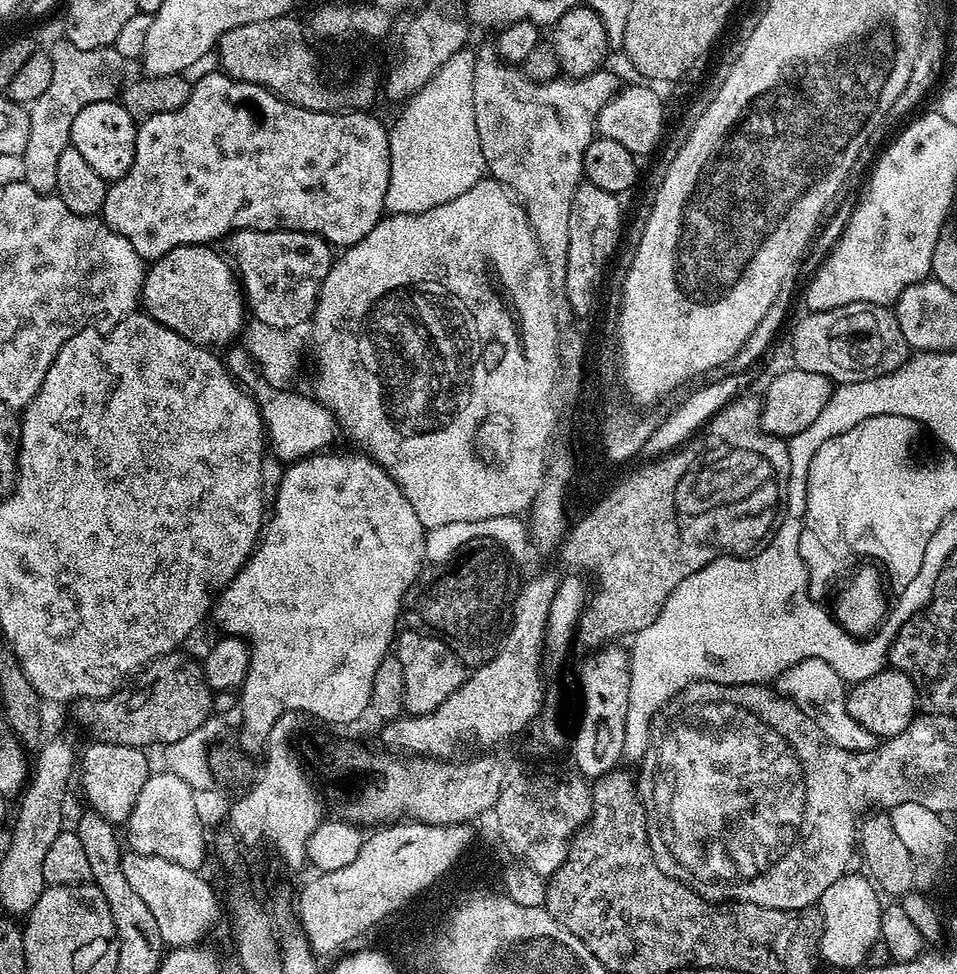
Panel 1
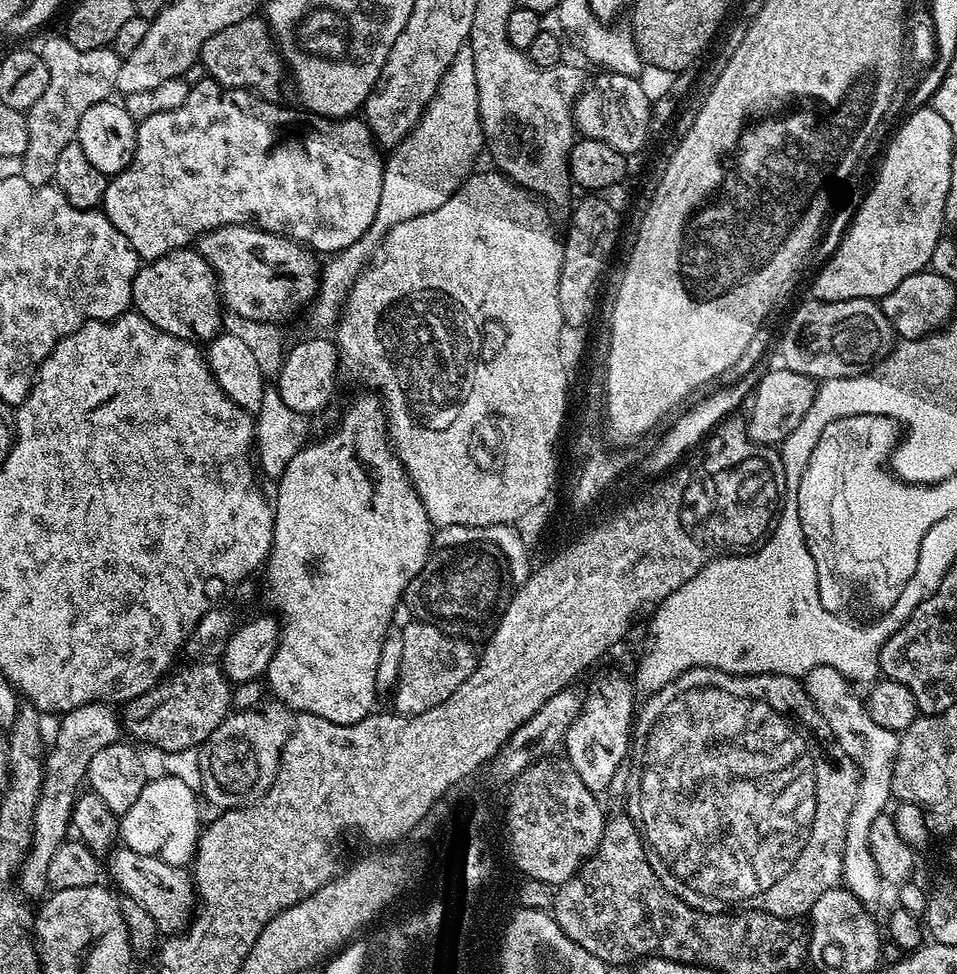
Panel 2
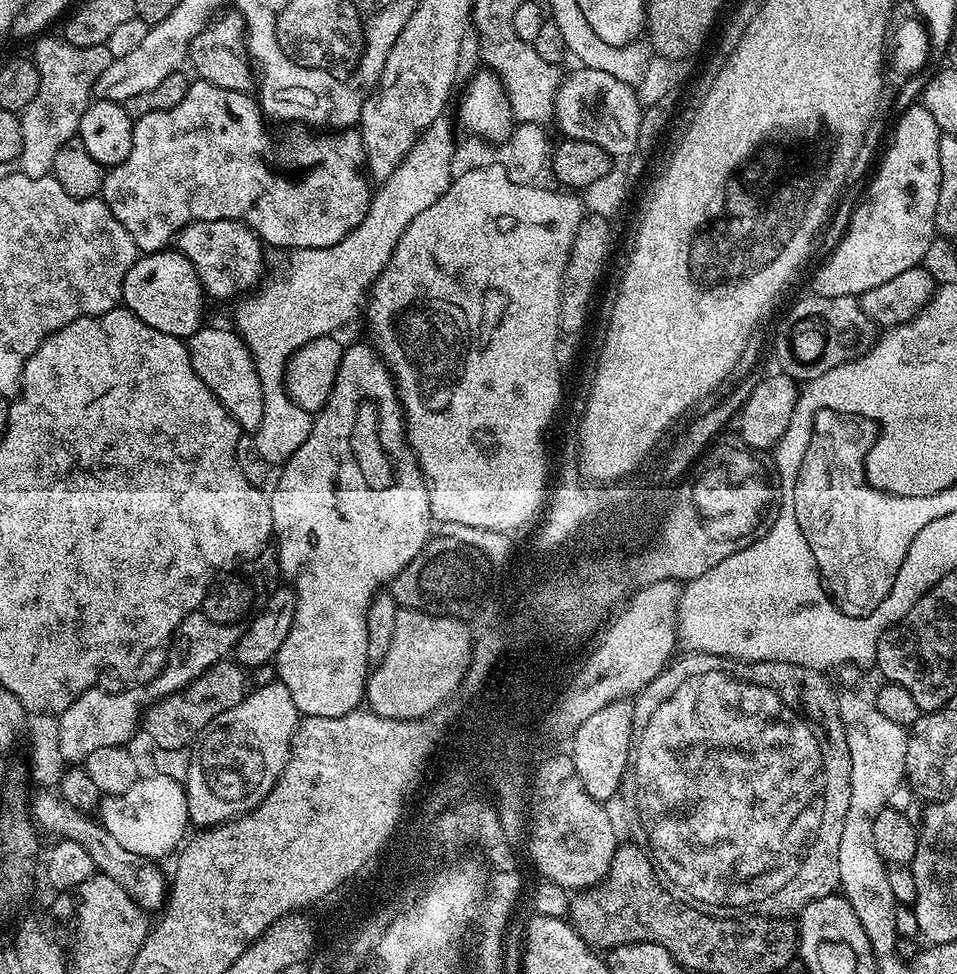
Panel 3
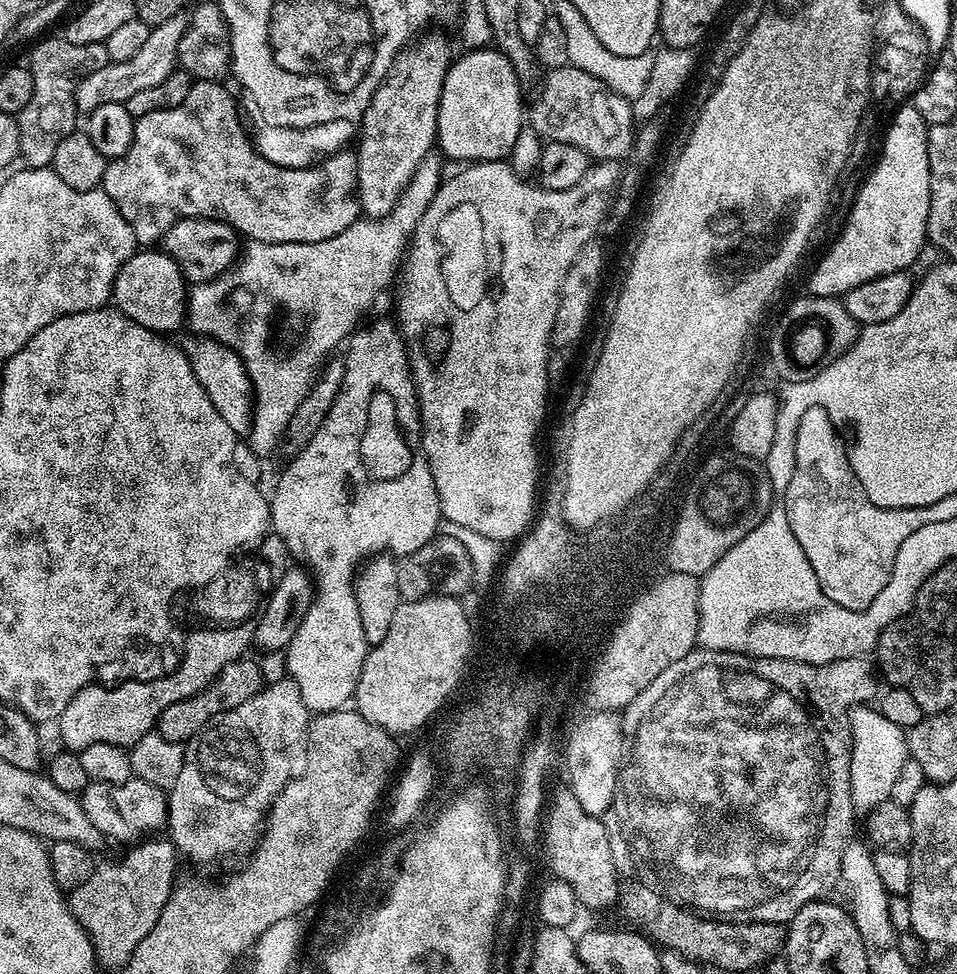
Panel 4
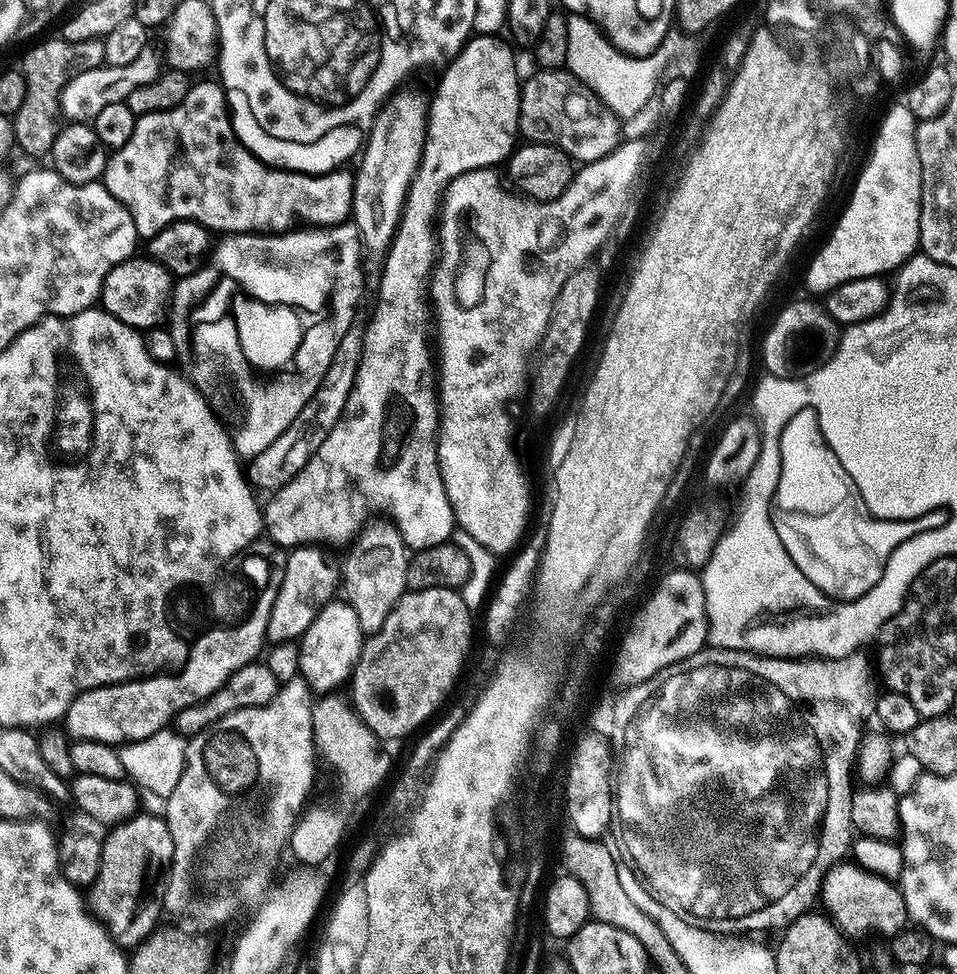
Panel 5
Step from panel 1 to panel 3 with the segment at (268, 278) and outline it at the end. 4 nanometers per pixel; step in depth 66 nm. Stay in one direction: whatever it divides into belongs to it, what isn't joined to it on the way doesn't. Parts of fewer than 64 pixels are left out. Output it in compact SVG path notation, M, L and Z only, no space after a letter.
M203 220L187 224L176 235L174 248L190 258L200 284L211 299L213 296L216 300L228 300L236 291L255 289L265 271L262 241L240 220Z

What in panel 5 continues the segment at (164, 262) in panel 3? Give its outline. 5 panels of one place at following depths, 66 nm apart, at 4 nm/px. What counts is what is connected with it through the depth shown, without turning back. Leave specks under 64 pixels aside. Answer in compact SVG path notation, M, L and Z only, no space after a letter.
M137 254L131 260L122 262L106 274L106 282L100 291L99 303L104 311L114 314L126 326L137 330L159 328L170 312L174 277L163 264L144 254Z

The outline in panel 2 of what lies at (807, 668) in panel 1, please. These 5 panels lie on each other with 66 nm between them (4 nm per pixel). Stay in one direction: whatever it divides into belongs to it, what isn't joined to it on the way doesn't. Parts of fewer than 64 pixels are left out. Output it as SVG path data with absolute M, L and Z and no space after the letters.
M814 666L803 677L804 689L808 692L808 700L816 703L819 719L832 731L841 753L855 764L860 771L860 781L856 787L856 801L846 818L844 827L844 853L842 854L842 884L848 888L865 908L875 909L880 895L886 891L886 885L880 879L878 866L874 866L874 854L870 854L870 826L874 818L885 815L888 799L894 796L892 771L896 765L896 755L900 745L900 736L886 730L886 726L878 726L868 712L868 705L863 699L856 697L857 689L853 681L843 676L834 666Z

